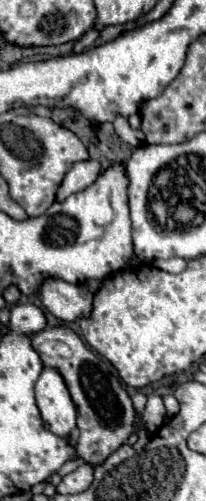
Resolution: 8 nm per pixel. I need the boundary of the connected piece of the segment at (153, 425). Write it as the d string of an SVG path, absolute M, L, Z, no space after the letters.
M152 394L148 396L148 404L146 404L146 410L140 414L142 420L146 422L146 428L154 434L160 426L162 426L162 418L166 414L166 408L164 408L164 402L160 396Z

